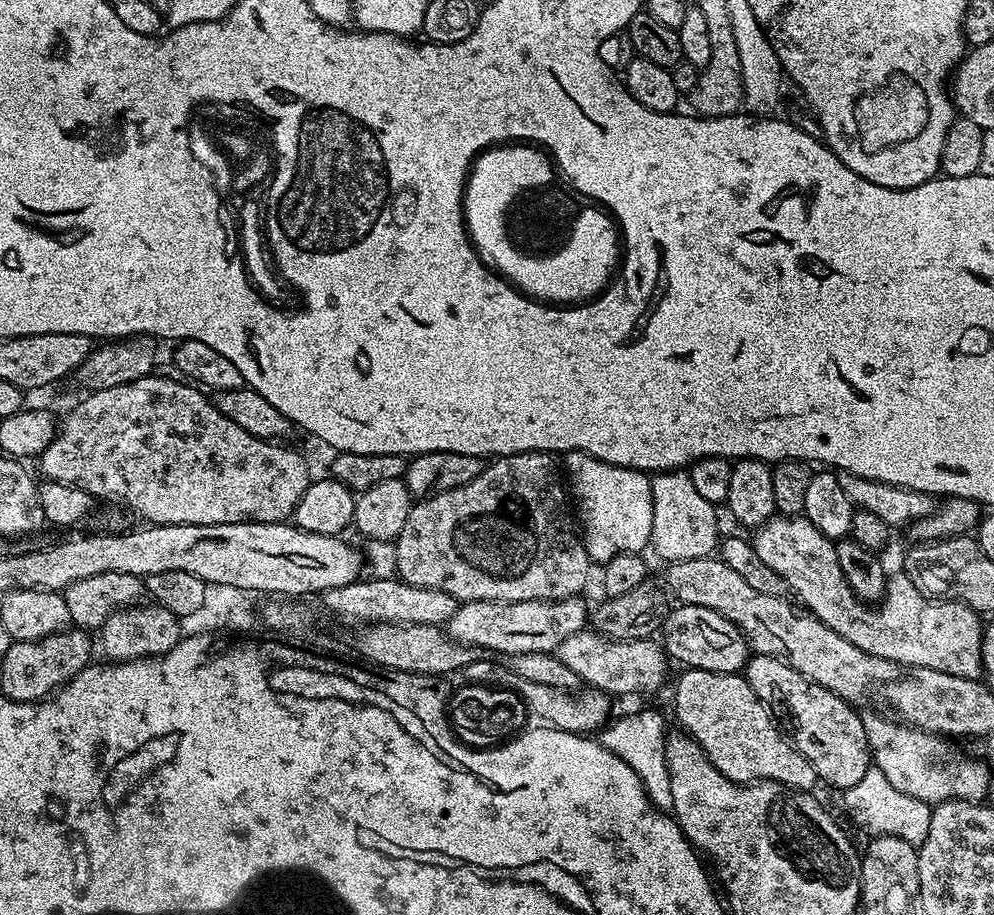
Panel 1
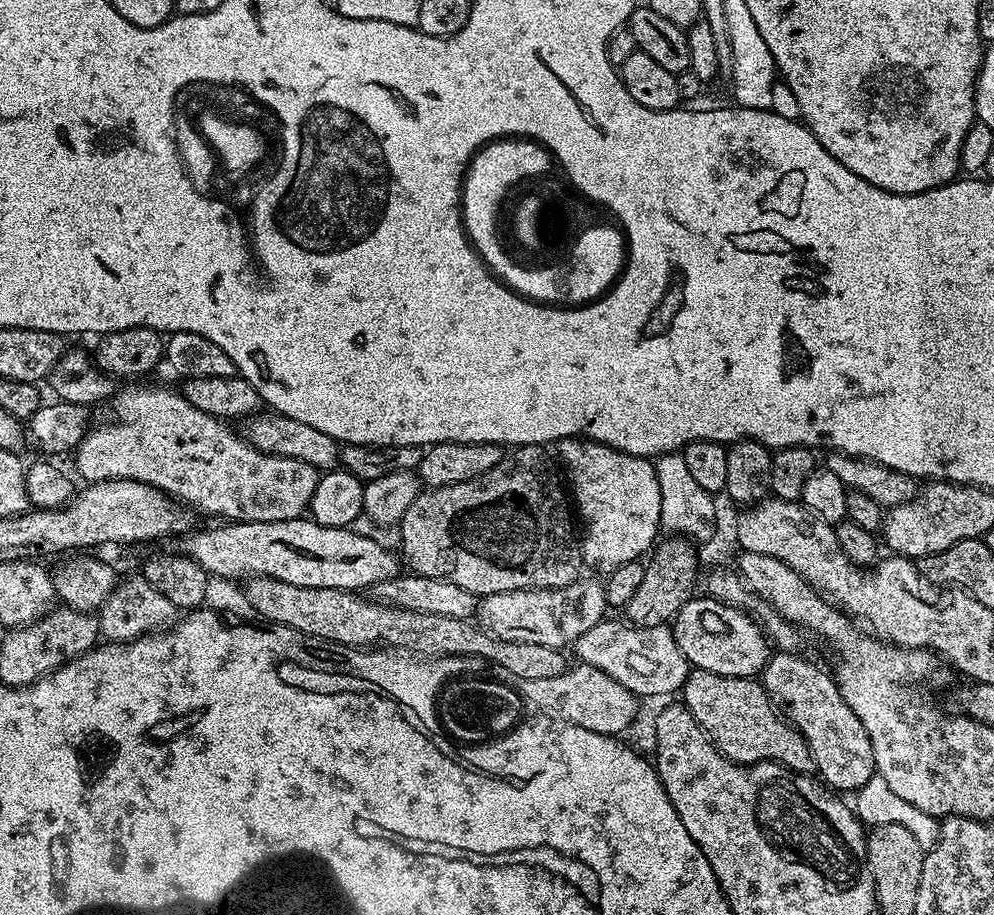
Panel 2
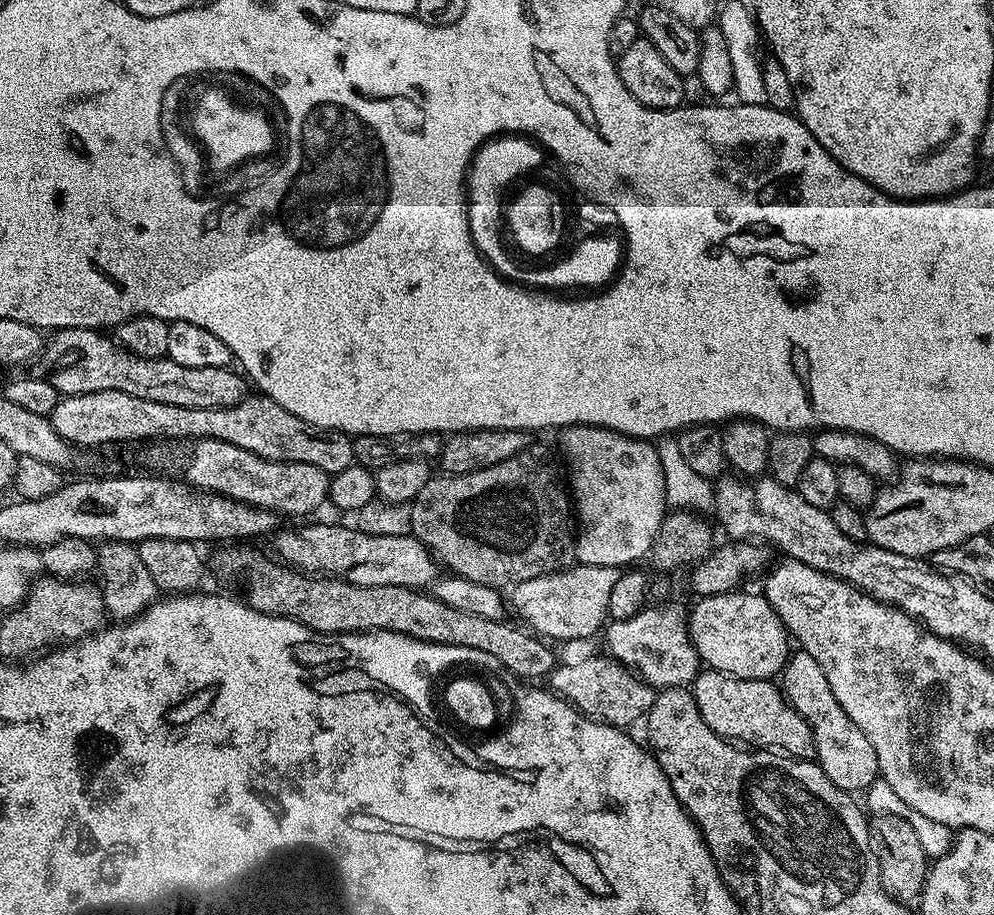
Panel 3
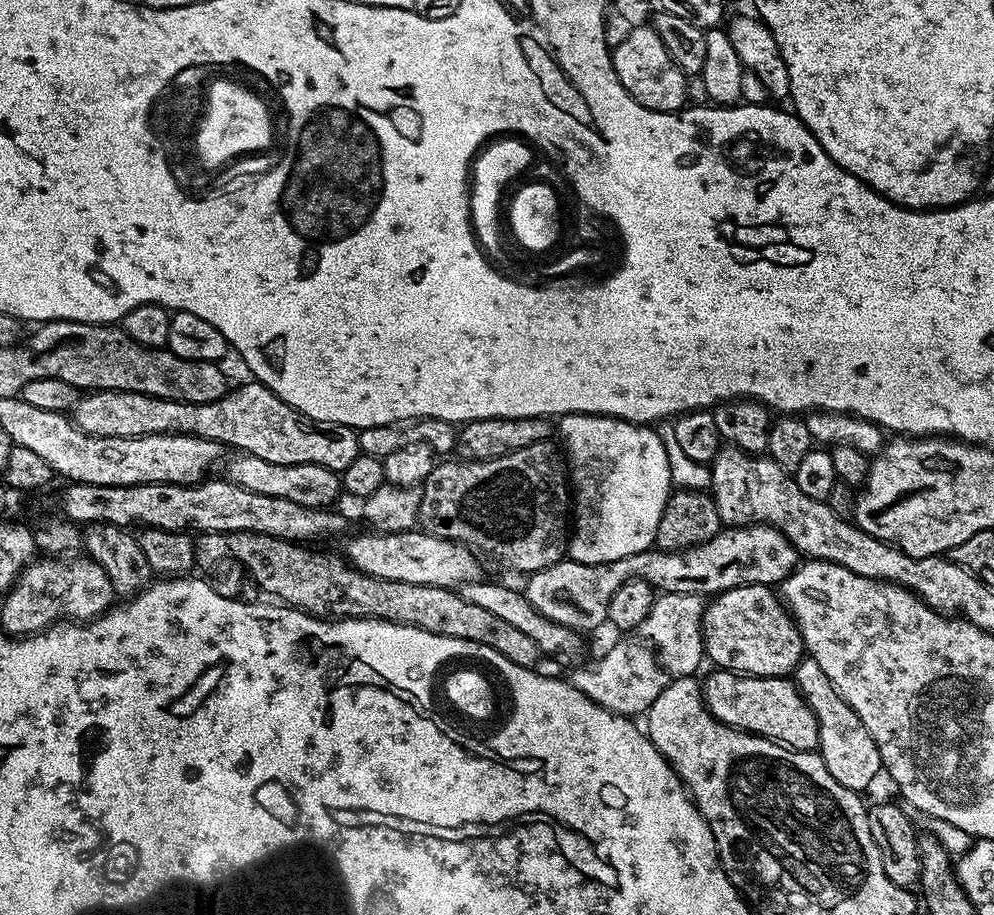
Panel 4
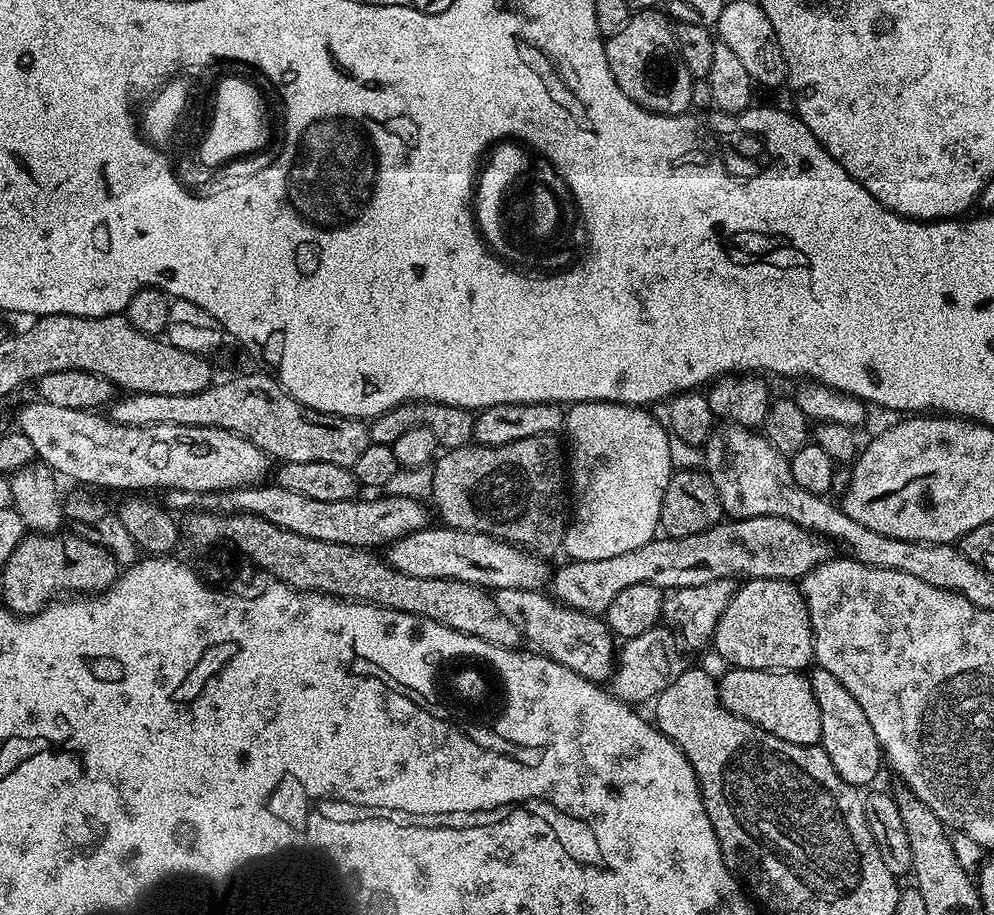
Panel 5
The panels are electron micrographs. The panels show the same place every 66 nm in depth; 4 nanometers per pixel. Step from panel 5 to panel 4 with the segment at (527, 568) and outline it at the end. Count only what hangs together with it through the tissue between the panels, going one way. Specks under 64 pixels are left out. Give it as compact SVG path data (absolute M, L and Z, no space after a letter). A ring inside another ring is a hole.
M368 530L366 532L365 536L356 536L349 542L346 559L353 568L370 574L374 578L450 589L481 579L481 557L471 547L456 544L453 540L447 540L423 530L410 532Z

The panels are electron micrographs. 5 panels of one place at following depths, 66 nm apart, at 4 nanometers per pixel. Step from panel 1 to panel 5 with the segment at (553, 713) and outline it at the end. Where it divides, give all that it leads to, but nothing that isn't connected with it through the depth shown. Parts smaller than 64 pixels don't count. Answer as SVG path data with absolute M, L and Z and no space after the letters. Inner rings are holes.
M668 626L646 630L634 638L624 640L622 646L624 649L621 652L619 649L610 691L626 704L640 706L643 700L655 701L660 692L666 690L666 686L670 686L670 682L674 682L674 678L678 678L678 674L682 674L686 667L684 656L680 653L681 645L678 643L677 633Z

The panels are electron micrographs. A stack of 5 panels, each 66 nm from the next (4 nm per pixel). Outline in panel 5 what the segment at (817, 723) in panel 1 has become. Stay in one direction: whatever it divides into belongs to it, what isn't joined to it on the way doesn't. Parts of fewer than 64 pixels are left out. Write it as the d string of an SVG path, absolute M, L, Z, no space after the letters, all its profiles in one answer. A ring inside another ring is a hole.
M816 666L811 669L810 679L814 698L818 698L818 710L822 718L822 734L820 744L830 754L830 762L834 762L834 770L842 774L846 782L850 782L855 788L863 789L880 772L882 765L882 753L880 743L874 734L874 726L870 726L870 718L858 706L854 694L830 674L830 670Z

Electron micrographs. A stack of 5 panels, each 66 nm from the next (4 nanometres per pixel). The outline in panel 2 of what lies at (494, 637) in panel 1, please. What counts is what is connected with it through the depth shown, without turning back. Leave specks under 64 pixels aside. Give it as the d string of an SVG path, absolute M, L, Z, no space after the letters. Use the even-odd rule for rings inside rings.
M581 578L561 588L531 588L490 594L479 601L478 623L500 640L538 642L538 646L567 649L586 630L605 619L604 585L596 580Z

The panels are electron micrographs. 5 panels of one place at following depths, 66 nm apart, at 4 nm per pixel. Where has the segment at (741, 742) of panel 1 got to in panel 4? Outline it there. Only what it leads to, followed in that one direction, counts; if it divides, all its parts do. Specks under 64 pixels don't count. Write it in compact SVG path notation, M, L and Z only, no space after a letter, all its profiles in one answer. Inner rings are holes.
M712 670L708 677L703 677L702 687L704 705L716 718L731 728L765 736L768 740L775 740L777 744L785 744L787 748L799 752L814 752L819 749L818 718L814 718L814 710L810 710L810 706L796 689L795 679L788 676L741 676L739 672Z

